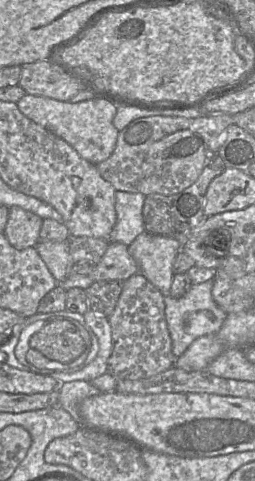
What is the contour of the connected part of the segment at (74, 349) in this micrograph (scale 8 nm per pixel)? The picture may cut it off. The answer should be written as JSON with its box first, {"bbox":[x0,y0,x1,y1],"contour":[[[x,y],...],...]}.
{"bbox":[29,319,86,364],"contour":[[[68,319],[47,322],[31,337],[29,345],[48,359],[65,364],[76,360],[86,349],[80,329]]]}

